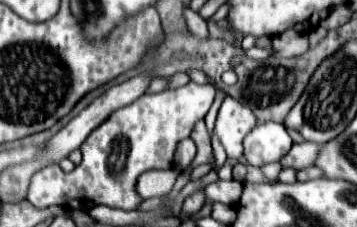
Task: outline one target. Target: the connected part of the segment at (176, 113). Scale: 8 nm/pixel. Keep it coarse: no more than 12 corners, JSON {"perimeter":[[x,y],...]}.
{"perimeter":[[211,85],[144,94],[38,170],[26,200],[134,210],[136,178],[172,168]]}

